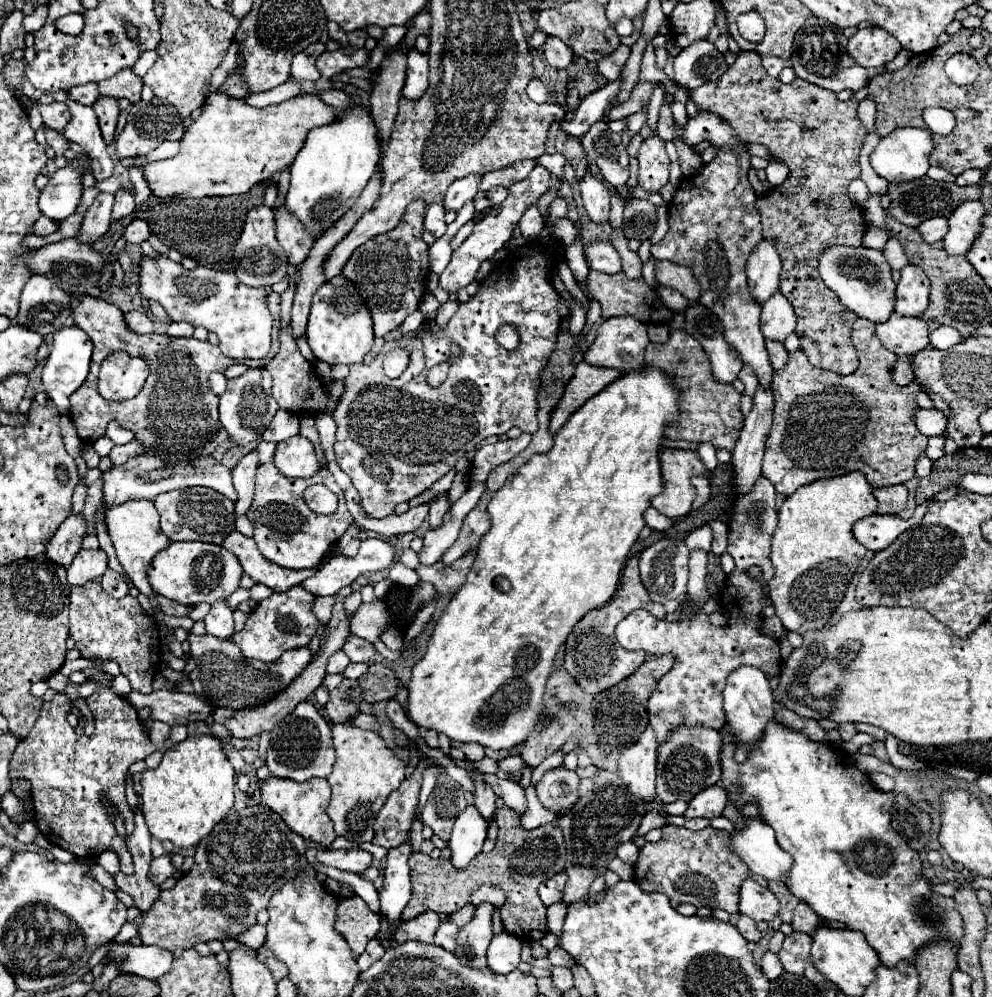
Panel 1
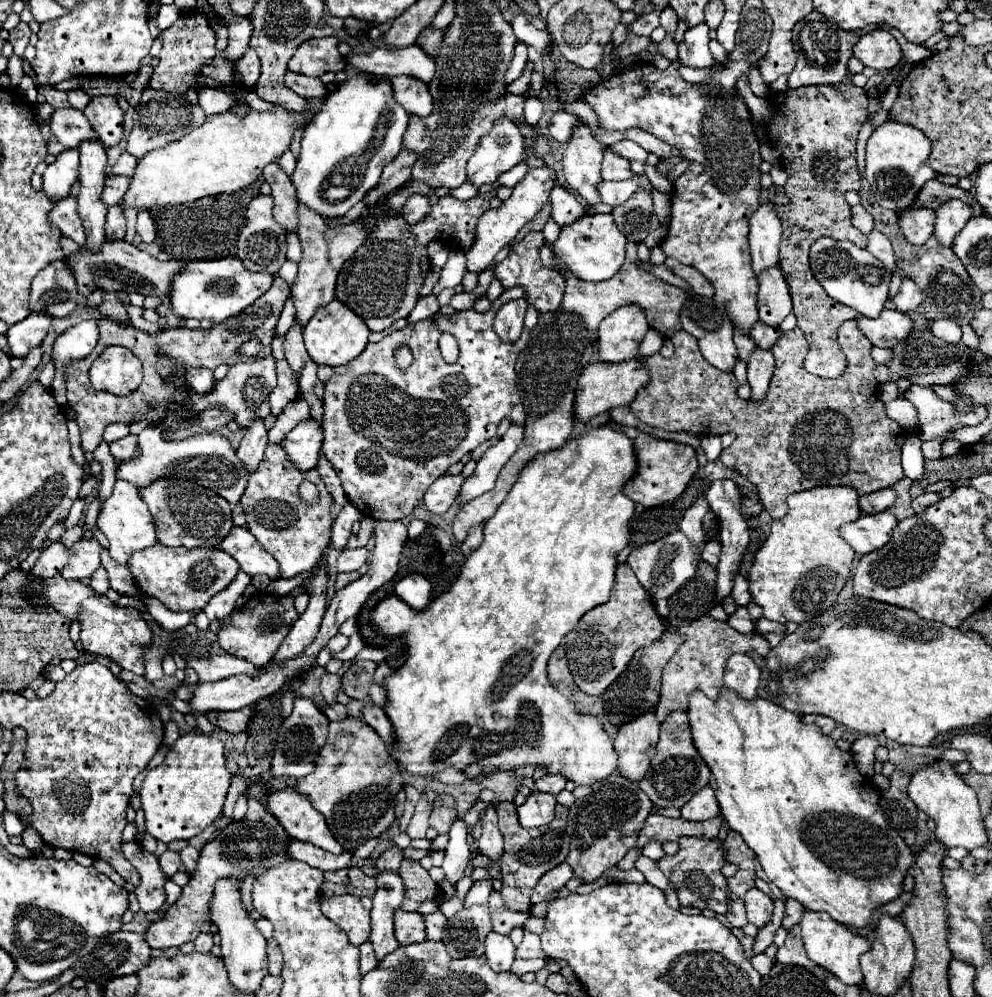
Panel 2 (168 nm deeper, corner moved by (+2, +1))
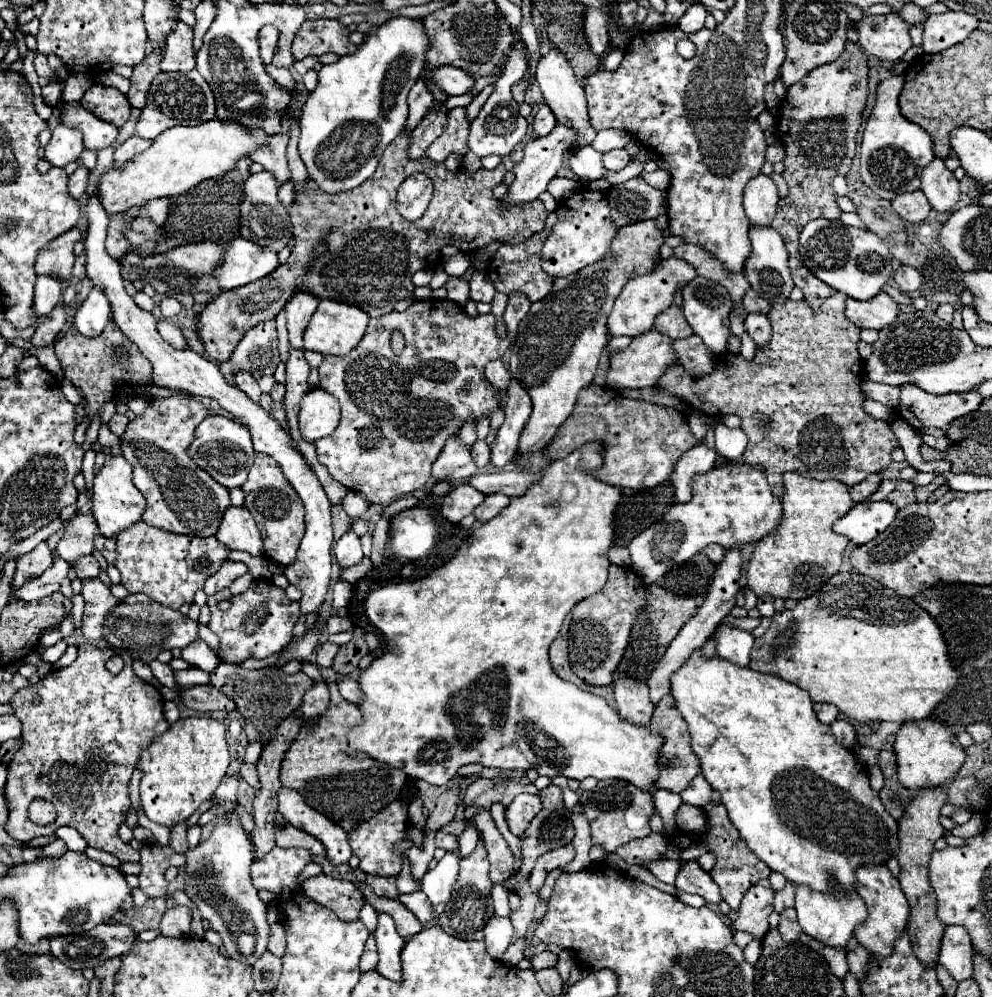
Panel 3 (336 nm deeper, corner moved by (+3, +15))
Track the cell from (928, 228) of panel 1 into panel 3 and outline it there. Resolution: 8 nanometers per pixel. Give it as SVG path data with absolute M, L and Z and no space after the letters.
M912 191L906 195L898 195L892 199L892 209L908 223L922 223L930 213L930 203L924 193Z

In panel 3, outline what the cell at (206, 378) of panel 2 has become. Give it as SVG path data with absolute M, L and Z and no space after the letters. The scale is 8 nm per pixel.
M160 321L160 323L158 323L158 333L160 333L162 339L168 341L174 349L188 349L188 343L186 343L184 335L180 333L180 329L178 329L174 323Z

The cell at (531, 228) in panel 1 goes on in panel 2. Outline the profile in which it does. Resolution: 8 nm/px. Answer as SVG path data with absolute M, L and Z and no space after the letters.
M529 233L525 235L525 239L517 245L513 245L513 249L509 251L509 255L495 267L495 277L501 281L503 289L511 289L511 287L523 287L525 291L525 301L535 305L537 311L547 313L547 311L555 311L561 305L563 299L563 289L565 289L565 279L561 273L547 269L541 263L539 251L545 245L545 237L541 233Z

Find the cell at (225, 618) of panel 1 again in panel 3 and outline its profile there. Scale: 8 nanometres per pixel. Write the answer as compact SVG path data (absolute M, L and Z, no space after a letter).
M226 561L212 577L206 579L204 583L204 593L210 597L222 589L228 589L230 583L242 575L248 573L248 567L244 563L236 563L236 561Z

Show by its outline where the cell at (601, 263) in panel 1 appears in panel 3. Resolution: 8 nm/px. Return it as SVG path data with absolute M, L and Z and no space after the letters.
M576 191L570 199L562 201L556 209L558 221L548 235L542 249L542 269L552 277L572 275L596 261L600 261L616 237L618 227L610 219L610 205L602 191Z

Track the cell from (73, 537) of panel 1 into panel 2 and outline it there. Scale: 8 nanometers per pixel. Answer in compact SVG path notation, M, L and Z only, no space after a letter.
M53 543L41 553L35 567L31 569L31 575L47 579L61 573L65 565L67 565L67 549L63 547L63 543Z

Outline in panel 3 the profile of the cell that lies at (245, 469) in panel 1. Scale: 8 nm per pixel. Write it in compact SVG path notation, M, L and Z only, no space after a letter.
M238 373L236 375L236 385L248 395L248 399L250 401L254 401L256 405L260 405L260 397L262 397L262 391L260 391L260 387L258 387L258 383L248 375L248 373Z

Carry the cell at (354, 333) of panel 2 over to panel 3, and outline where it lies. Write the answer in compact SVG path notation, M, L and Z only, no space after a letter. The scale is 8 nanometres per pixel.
M322 299L304 331L304 349L322 355L346 355L364 337L366 325L368 325L368 315L362 309L356 309L354 305L348 303Z

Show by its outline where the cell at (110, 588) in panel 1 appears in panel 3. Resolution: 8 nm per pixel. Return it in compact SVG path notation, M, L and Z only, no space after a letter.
M86 555L86 557L78 559L78 565L74 565L74 569L76 569L78 579L86 579L86 577L92 579L92 577L98 577L102 571L94 555Z

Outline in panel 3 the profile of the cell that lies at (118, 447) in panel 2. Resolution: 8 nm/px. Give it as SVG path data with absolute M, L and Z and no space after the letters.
M114 413L114 417L108 423L108 427L110 427L110 431L114 435L122 435L126 431L126 425L128 425L128 417L126 415L118 415L118 413Z

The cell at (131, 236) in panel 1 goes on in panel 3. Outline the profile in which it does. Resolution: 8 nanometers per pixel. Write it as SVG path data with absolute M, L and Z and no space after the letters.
M154 199L148 201L142 207L142 215L146 215L148 219L152 219L156 225L162 225L168 217L168 199Z

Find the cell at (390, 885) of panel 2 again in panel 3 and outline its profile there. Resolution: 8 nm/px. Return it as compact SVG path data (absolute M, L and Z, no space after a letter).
M378 913L378 925L376 925L374 937L376 937L376 945L378 945L378 955L380 955L376 971L392 981L400 981L400 977L402 977L400 951L406 941L402 937L398 937L394 919L390 919L390 915Z

